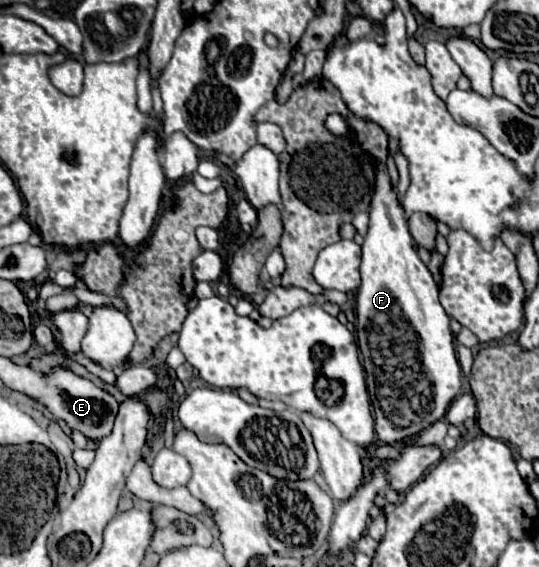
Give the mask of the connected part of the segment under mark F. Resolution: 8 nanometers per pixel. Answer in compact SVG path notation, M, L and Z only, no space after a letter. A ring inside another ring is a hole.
M373 159L375 191L369 207L369 229L363 241L363 263L361 263L361 287L357 291L357 343L363 353L363 367L367 373L367 389L375 411L375 433L383 445L393 445L419 435L423 429L433 425L447 413L449 403L461 389L461 367L455 357L453 333L449 317L439 303L437 283L419 259L413 245L413 237L407 229L407 215L399 201L397 187L393 185L387 165Z

